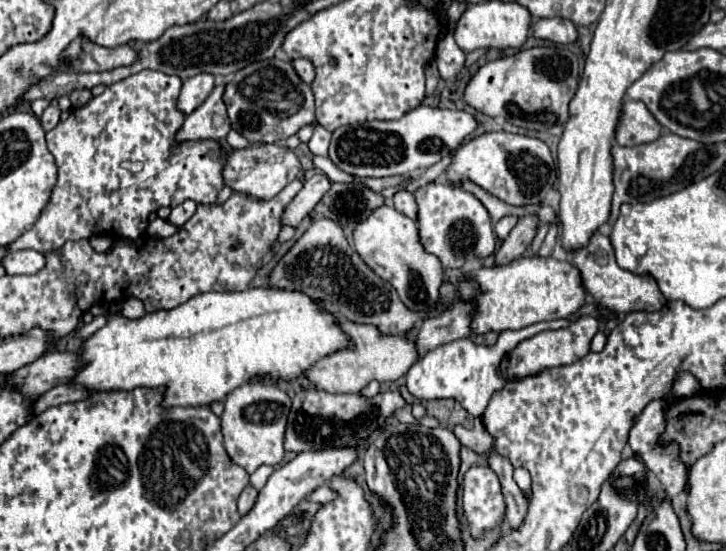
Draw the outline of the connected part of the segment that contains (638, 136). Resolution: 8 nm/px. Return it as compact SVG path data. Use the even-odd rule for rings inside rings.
M626 100L624 112L616 128L616 142L622 146L634 144L648 144L654 142L662 132L658 120L650 114L644 102L640 100Z

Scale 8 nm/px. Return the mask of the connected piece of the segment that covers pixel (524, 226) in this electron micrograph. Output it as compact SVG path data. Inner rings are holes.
M522 216L518 220L518 224L512 228L512 232L504 238L502 246L494 252L494 264L504 266L504 264L510 264L512 260L520 258L524 254L524 250L528 248L528 244L532 242L532 238L536 234L536 226L538 226L536 216Z

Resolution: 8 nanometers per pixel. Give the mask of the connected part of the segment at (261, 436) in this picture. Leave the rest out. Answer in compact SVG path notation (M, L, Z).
M270 382L244 384L242 388L230 392L230 396L224 402L222 434L226 452L232 458L232 462L242 466L250 474L262 464L278 466L284 458L284 430L290 406L290 396L280 386Z

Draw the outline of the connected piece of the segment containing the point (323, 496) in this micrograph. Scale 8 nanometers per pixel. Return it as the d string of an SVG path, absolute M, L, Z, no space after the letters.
M325 484L318 489L316 489L313 493L309 496L309 501L318 502L318 503L326 503L334 500L337 494L334 492L328 484Z

